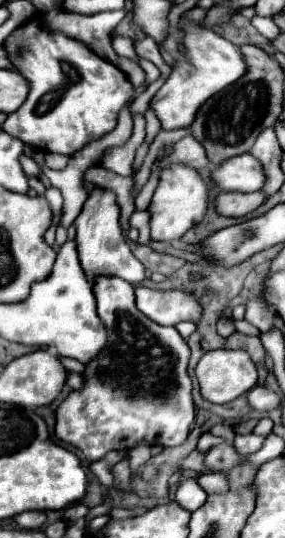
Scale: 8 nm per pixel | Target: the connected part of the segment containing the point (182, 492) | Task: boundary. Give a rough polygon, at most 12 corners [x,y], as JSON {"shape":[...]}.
{"shape":[[196,479],[178,485],[174,501],[196,511],[206,501],[206,493]]}

